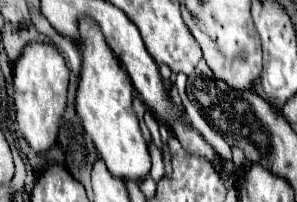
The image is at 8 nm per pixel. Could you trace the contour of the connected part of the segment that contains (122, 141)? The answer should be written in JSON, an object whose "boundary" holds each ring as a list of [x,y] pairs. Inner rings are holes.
{"boundary":[[[84,17],[80,21],[81,40],[78,43],[82,50],[82,71],[80,85],[76,95],[76,111],[84,125],[84,131],[92,137],[98,155],[108,165],[108,171],[120,179],[142,181],[150,173],[150,153],[148,143],[144,141],[138,125],[138,117],[132,109],[134,87],[128,73],[116,61],[114,53],[108,49],[100,27]]]}

